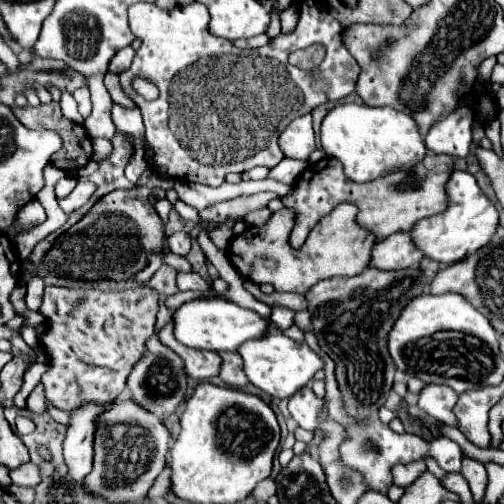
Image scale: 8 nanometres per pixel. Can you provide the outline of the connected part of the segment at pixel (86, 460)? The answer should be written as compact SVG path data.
M83 405L71 415L71 425L67 429L67 437L63 441L65 463L69 469L69 477L77 483L83 483L85 475L93 467L93 431L95 417L103 411L101 405Z

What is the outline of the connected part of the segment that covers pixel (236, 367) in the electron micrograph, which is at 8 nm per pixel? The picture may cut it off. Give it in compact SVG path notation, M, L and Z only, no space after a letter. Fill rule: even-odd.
M219 351L219 355L221 355L221 359L223 359L219 377L221 377L229 387L243 387L243 385L247 385L249 379L245 377L241 355L231 353L231 351Z

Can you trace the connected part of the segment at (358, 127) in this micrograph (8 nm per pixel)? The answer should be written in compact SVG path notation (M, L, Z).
M357 103L337 105L327 113L321 123L321 145L327 155L337 157L343 163L345 175L357 183L373 181L397 169L411 169L427 153L425 141L413 117L397 109L367 107Z

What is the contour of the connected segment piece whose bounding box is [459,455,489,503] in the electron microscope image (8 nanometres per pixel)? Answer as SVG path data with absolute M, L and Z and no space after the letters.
M463 455L463 463L461 463L459 473L467 479L467 483L471 487L471 493L473 493L473 499L475 499L475 503L479 503L481 497L485 495L485 487L487 487L487 481L489 481L485 465Z

